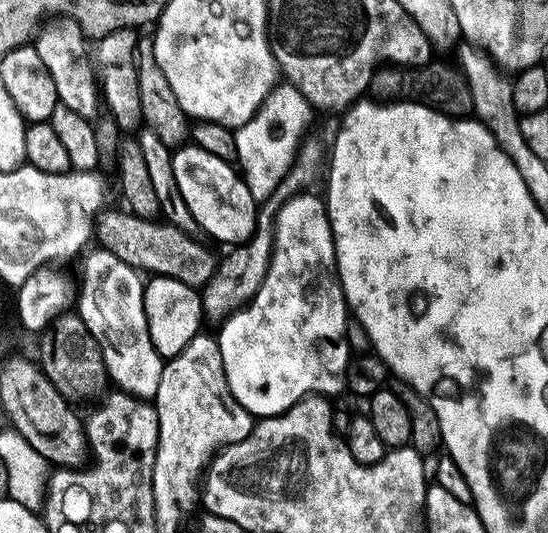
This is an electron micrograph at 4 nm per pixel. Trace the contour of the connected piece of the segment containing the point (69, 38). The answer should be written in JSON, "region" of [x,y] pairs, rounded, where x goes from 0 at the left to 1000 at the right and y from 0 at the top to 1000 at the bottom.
{"region":[[[113,30],[89,36],[62,69],[69,109],[77,109],[77,124],[84,124],[84,131],[91,131],[91,143],[99,146],[109,195],[135,206],[135,214],[150,214],[150,221],[173,227],[186,210],[184,176],[170,107],[162,92],[161,98],[153,92],[153,81],[157,81],[157,69],[146,47],[137,36]]]}

